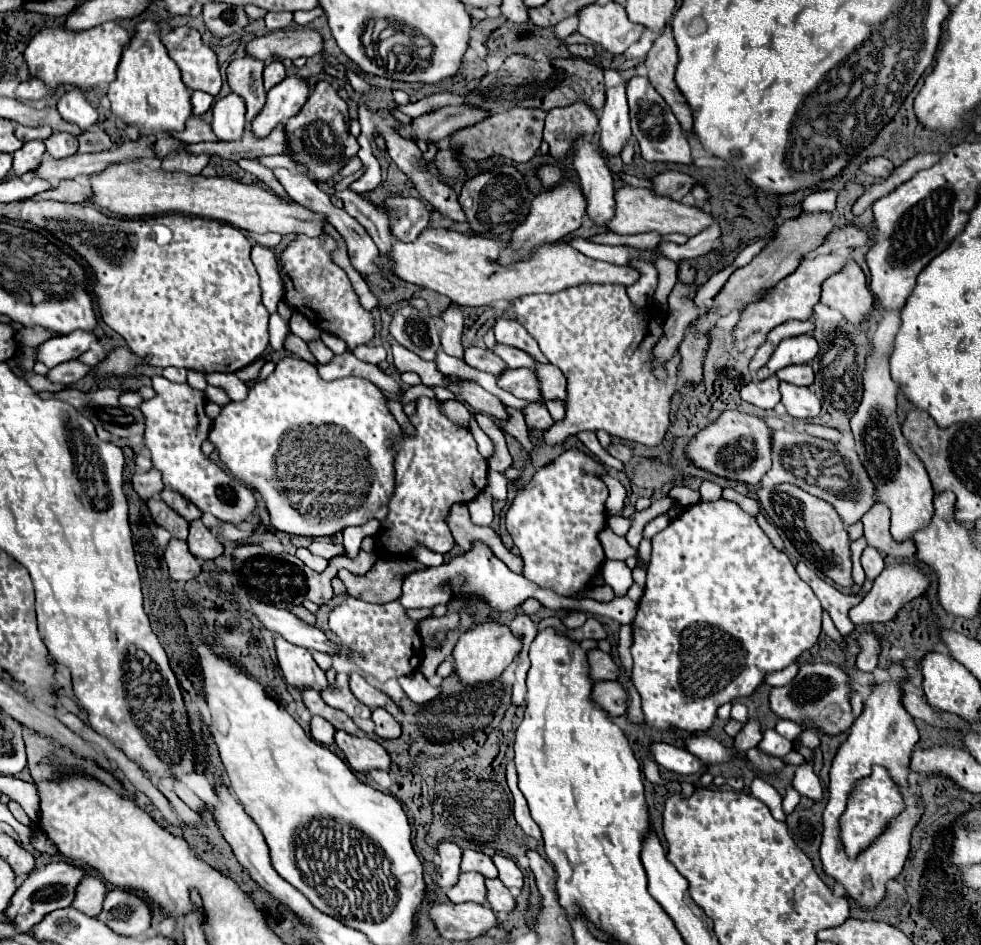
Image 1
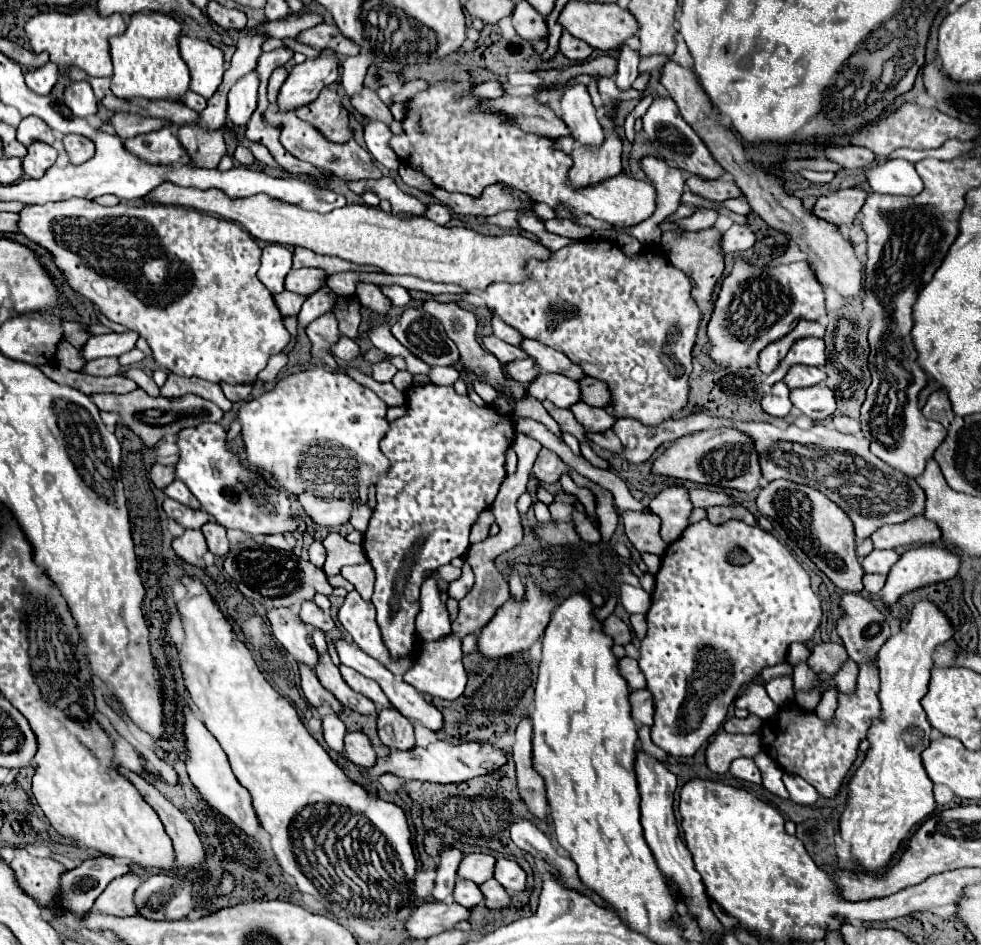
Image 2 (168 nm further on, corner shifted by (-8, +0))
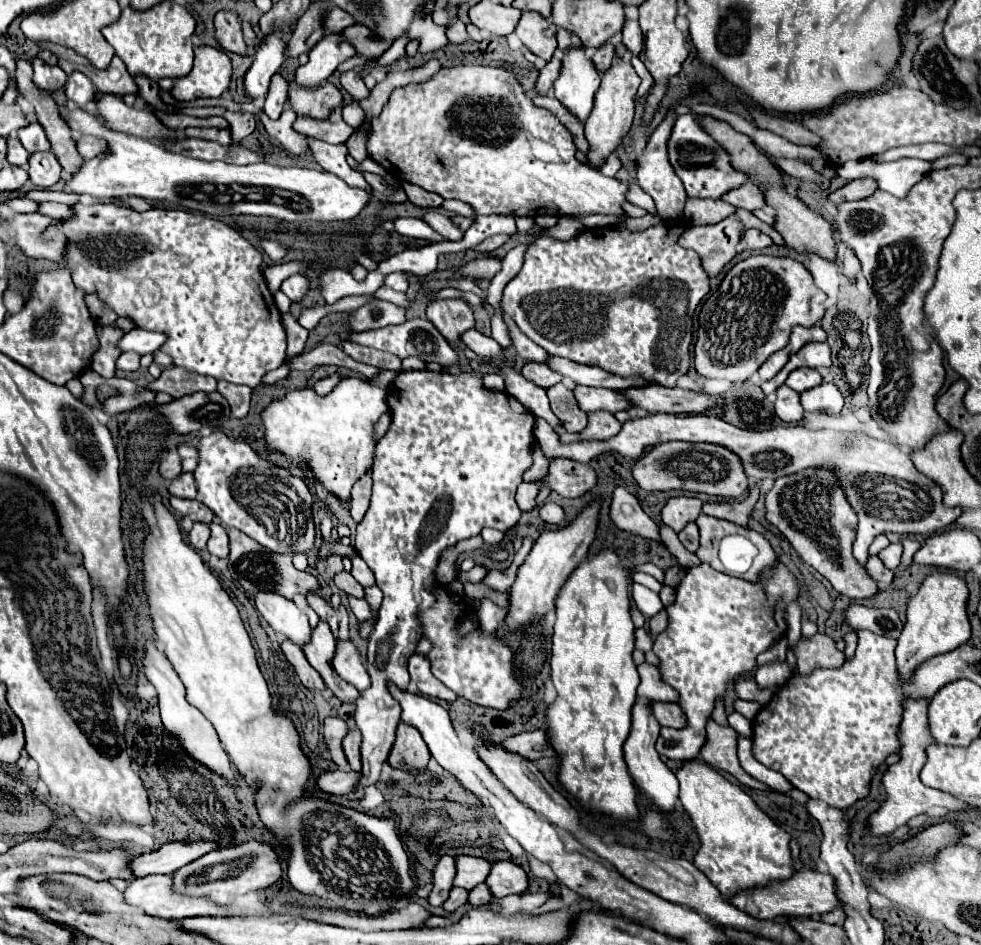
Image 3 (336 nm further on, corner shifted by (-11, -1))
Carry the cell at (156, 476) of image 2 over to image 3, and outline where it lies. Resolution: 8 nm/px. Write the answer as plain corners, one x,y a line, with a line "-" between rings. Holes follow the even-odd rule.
170,449
168,455
166,455
166,457
162,459
162,463
160,463
160,475
162,475
166,481
172,481
172,479
176,479
180,473
182,473
182,469
180,469
180,457
178,457
176,449

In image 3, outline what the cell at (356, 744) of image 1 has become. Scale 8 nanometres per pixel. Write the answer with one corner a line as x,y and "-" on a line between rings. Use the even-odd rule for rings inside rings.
350,729
350,733
346,735
346,739
342,741
342,747
346,749
346,759
350,761
350,767
352,771
360,771
362,769
362,759
360,759
360,743
362,743
362,737
360,737
360,731
358,729

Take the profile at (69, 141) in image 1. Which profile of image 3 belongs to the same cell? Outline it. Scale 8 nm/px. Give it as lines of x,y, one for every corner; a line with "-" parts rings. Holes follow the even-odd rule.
82,135
76,141
76,147
78,147
78,153
82,155
82,159
92,159
94,155
98,155
98,151
106,149
106,141
104,139
94,139
90,135

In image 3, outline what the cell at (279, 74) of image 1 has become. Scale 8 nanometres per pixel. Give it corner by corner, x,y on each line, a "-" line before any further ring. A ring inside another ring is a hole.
276,73
272,77
272,83
270,83
270,91
266,95
266,103
264,103
264,111
270,119
276,119
280,113
282,113
282,107
284,103
288,101
288,81

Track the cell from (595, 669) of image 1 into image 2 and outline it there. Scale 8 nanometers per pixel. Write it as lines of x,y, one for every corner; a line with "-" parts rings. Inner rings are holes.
621,658
619,660
619,670
623,674
623,678
629,682
631,690
643,690
647,686
647,680
643,680
643,672
639,670
637,660
633,658

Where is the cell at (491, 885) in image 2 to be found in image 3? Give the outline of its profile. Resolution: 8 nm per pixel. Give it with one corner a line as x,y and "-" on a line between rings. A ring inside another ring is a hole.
480,883
478,887
474,887
474,889
470,891
468,903
470,903
472,907
488,907
492,901
494,901
494,895
492,895
492,891
490,891
490,887
488,887
486,883

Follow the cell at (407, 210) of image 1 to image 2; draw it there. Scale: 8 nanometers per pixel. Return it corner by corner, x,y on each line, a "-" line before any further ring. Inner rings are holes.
431,204
427,208
427,218
431,218
435,224
447,224
451,220
451,212
443,204

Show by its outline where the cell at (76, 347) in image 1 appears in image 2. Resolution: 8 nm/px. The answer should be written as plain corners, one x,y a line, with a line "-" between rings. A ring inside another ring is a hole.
125,330
125,332
111,332
103,336
91,336
89,342
83,346
81,354
87,360
95,360
101,356
121,356
135,348
135,342
139,340
139,334

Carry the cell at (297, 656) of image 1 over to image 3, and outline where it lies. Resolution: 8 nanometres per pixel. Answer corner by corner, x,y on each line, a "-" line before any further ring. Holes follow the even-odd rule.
260,591
256,593
256,609
268,621
268,625
282,637
290,639
298,647
310,643
312,629
308,625
308,615
302,613
290,599
278,593

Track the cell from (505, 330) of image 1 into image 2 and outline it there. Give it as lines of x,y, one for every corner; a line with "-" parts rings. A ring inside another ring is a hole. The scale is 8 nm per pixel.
525,338
521,348
541,366
543,372
555,372
555,374
563,374
563,376
575,378
575,380
585,378
583,370
579,366
575,366
571,360
567,360
561,352
557,352
553,348
547,348
537,340
527,340

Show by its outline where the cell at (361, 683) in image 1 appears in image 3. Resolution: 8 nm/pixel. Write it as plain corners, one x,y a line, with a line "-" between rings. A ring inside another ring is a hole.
352,641
338,643
332,663
334,663
336,673
344,681
354,685
358,691
366,691
370,687
370,675
366,673
364,665
360,661
360,653
358,653
358,649
356,649
356,645

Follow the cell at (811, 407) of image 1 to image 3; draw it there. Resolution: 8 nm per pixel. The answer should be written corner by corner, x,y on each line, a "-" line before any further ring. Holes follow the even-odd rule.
822,383
818,387
812,387
804,393
800,393
800,403
804,411
828,411
828,413
840,413
844,405
844,397
832,383

